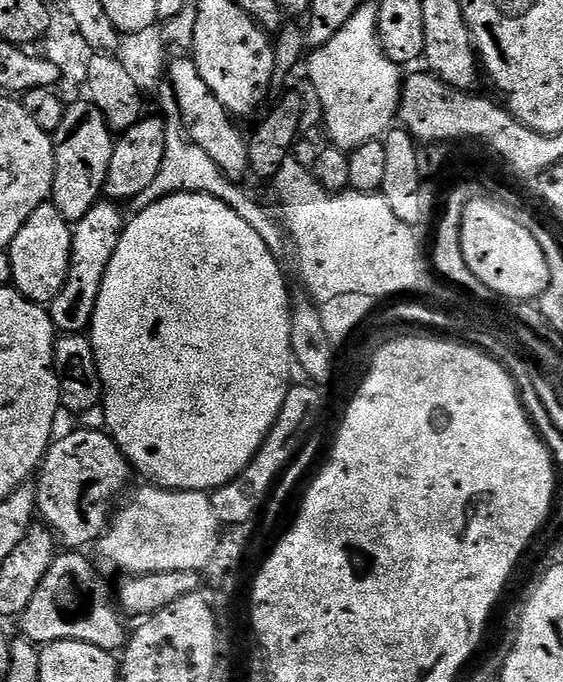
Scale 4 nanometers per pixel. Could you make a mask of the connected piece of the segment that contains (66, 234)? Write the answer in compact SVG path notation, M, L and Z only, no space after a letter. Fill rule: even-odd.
M51 202L38 206L38 210L26 218L22 230L18 230L7 251L12 267L12 284L16 291L34 304L51 305L52 299L66 282L71 253L72 228L69 221Z

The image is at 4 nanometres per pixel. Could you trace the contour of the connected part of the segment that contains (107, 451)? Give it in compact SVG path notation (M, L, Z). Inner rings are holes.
M80 428L64 437L53 439L40 461L35 477L36 510L39 519L51 528L57 541L68 550L84 550L87 544L99 541L110 523L108 507L112 499L134 476L134 469L124 457L124 451L107 431L95 432Z

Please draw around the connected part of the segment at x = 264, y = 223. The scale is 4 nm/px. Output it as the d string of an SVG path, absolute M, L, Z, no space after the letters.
M179 127L167 129L164 137L164 153L162 154L162 164L158 166L158 174L154 177L154 182L142 190L133 200L127 201L126 208L129 213L135 214L146 210L154 202L158 202L163 196L177 196L180 192L201 192L207 196L218 198L238 214L238 218L250 222L254 230L267 242L268 247L276 250L280 244L280 228L264 213L264 208L256 200L251 200L243 192L241 185L235 180L229 180L218 166L214 166L213 160L205 154L198 145L192 143L187 135Z

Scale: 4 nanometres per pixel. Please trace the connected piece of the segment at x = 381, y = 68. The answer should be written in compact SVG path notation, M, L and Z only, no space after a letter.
M361 3L359 10L308 60L308 80L324 111L324 128L331 147L351 152L371 140L381 139L398 116L402 87L401 65L390 62L376 37L375 3Z

